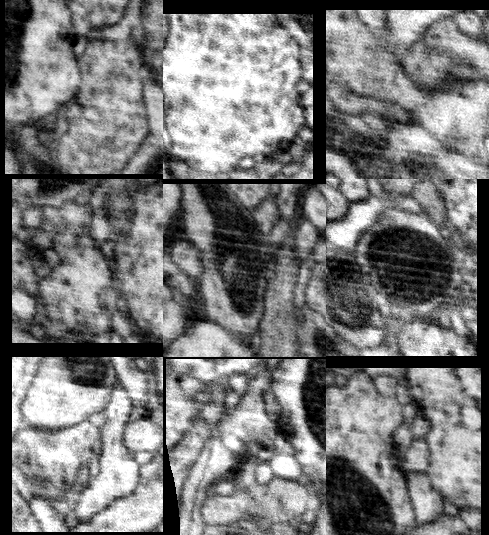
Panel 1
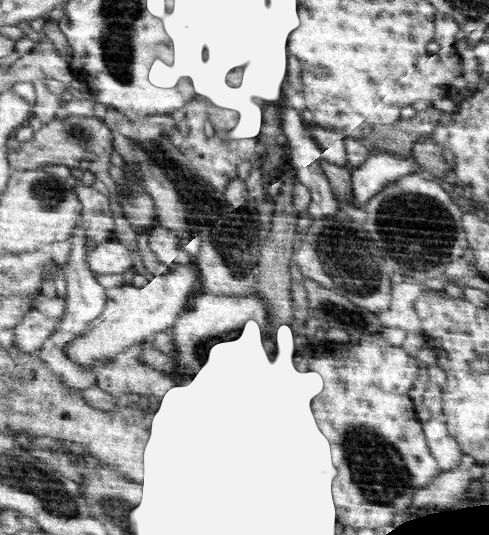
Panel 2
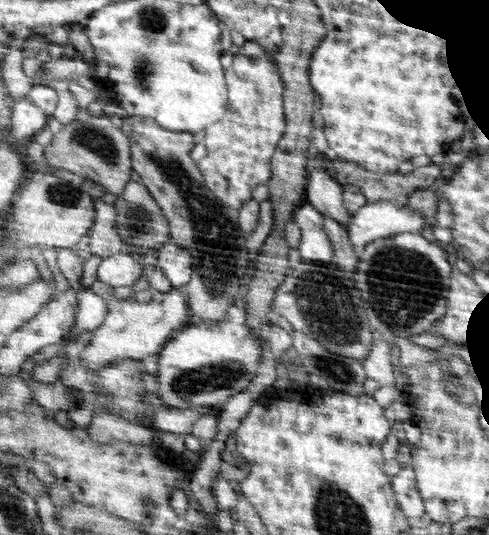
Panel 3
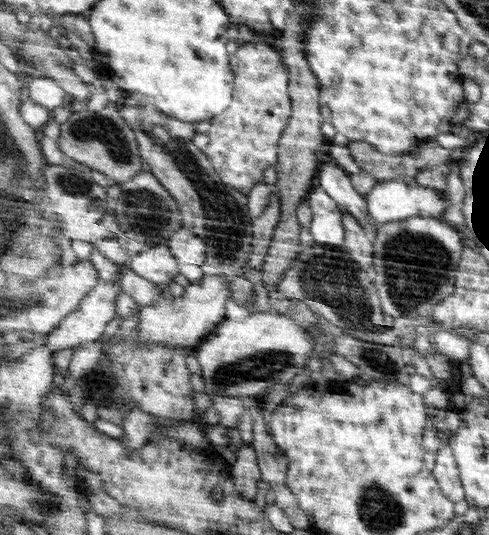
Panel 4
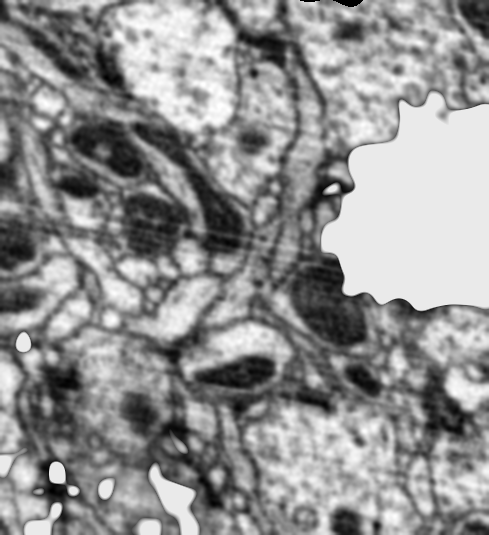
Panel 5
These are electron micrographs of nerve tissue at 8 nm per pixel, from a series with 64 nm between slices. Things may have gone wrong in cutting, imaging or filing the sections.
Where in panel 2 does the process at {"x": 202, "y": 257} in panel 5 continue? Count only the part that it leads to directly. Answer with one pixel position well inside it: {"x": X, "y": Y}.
{"x": 163, "y": 243}

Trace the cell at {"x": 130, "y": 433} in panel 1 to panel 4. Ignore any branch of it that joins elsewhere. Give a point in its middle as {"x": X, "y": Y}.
{"x": 159, "y": 268}

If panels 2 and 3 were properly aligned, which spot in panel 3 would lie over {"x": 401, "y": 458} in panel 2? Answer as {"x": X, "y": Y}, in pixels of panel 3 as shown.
{"x": 364, "y": 509}

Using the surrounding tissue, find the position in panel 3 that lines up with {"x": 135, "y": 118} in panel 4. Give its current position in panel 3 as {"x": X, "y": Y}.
{"x": 129, "y": 128}

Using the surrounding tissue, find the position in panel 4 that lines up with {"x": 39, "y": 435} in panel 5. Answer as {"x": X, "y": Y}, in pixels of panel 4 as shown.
{"x": 68, "y": 436}

